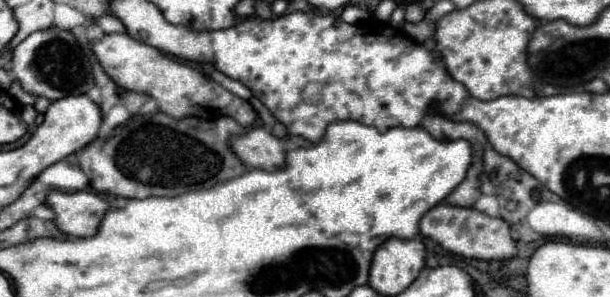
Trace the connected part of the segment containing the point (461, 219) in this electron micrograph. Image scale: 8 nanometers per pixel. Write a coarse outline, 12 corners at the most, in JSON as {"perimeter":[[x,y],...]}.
{"perimeter":[[438,204],[420,232],[444,250],[508,260],[510,224],[474,208]]}

